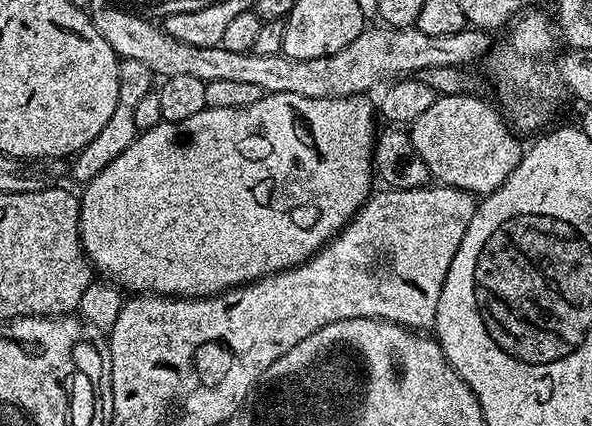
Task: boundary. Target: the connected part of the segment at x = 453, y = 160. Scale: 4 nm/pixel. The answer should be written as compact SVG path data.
M462 92L452 96L436 95L433 106L409 125L409 131L421 162L429 166L432 181L474 192L482 198L507 181L521 162L525 148L519 145L512 125L498 107L495 109L489 101L471 95Z

